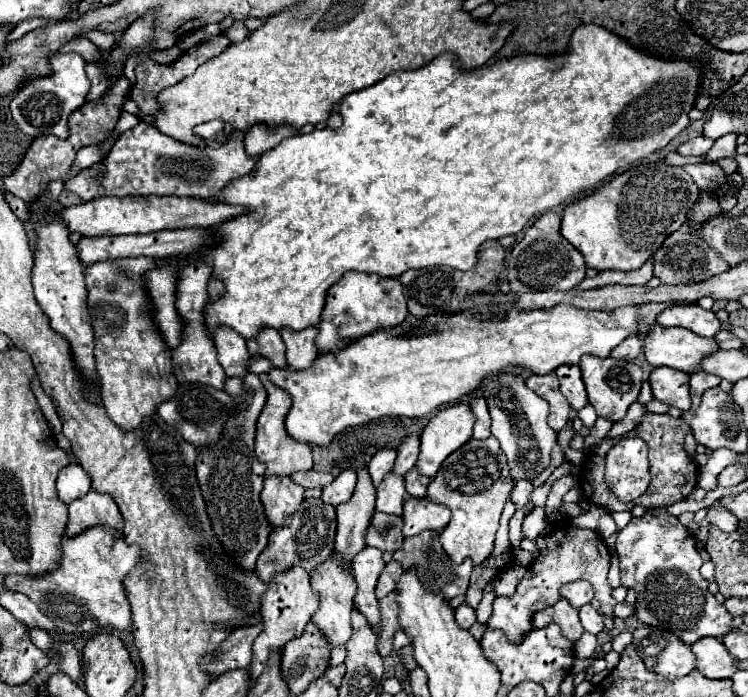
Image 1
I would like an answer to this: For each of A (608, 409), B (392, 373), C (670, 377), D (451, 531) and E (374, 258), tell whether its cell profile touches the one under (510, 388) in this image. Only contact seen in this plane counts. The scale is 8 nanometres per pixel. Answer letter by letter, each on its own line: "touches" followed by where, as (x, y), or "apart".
A: apart
B: touches (498, 371)
C: apart
D: touches (505, 456)
E: apart

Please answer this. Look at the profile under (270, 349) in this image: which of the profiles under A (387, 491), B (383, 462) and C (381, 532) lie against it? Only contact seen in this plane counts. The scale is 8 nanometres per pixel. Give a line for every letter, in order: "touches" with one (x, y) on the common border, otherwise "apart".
A: apart
B: apart
C: apart

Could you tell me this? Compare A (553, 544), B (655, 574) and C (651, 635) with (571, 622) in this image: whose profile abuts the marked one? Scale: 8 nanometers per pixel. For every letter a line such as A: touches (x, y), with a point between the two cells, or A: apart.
A: touches (542, 610)
B: apart
C: apart

